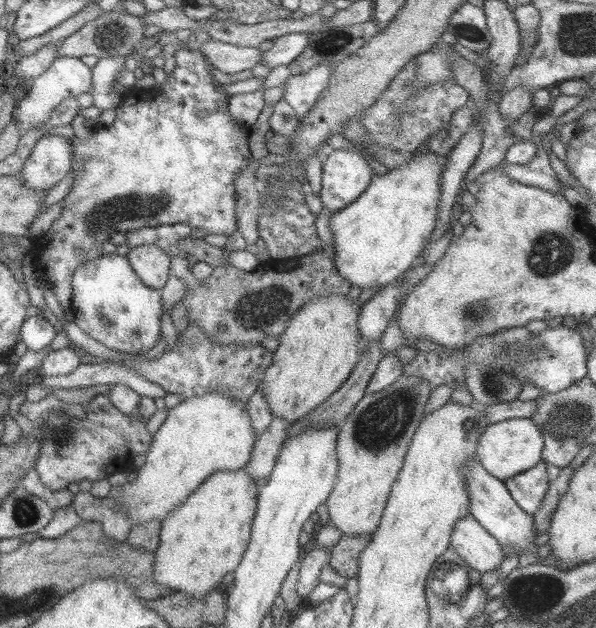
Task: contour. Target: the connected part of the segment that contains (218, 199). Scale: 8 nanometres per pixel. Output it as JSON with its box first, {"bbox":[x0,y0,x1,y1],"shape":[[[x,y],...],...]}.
{"bbox":[33,46,251,313],"shape":[[[180,46],[171,52],[175,65],[172,73],[166,76],[164,83],[160,84],[160,86],[155,86],[152,93],[150,91],[147,93],[142,91],[140,93],[140,91],[134,89],[134,93],[132,93],[134,101],[136,101],[136,95],[138,95],[138,101],[142,99],[144,105],[138,105],[136,109],[128,109],[126,99],[124,99],[124,103],[120,107],[115,107],[115,118],[110,123],[110,126],[96,126],[90,131],[84,141],[78,141],[74,137],[68,139],[70,140],[70,150],[72,150],[72,167],[70,167],[70,170],[75,173],[75,181],[72,188],[68,189],[68,193],[60,201],[59,215],[53,220],[50,227],[48,227],[48,231],[44,234],[46,240],[46,243],[44,243],[45,249],[38,251],[38,255],[36,255],[38,258],[33,262],[38,279],[43,280],[46,287],[55,295],[62,313],[70,309],[70,299],[72,299],[71,277],[74,271],[58,271],[58,269],[76,269],[79,265],[104,255],[102,242],[109,241],[111,233],[118,233],[118,231],[120,233],[129,232],[140,228],[154,228],[156,225],[174,225],[174,223],[184,223],[184,225],[192,228],[191,233],[200,231],[205,236],[222,235],[222,233],[229,236],[235,230],[236,198],[234,198],[234,184],[232,184],[232,181],[250,161],[251,156],[247,144],[250,127],[238,120],[234,120],[228,114],[227,103],[229,97],[226,96],[222,87],[218,86],[218,82],[208,74],[206,59],[201,56],[199,50],[189,50]]]}

